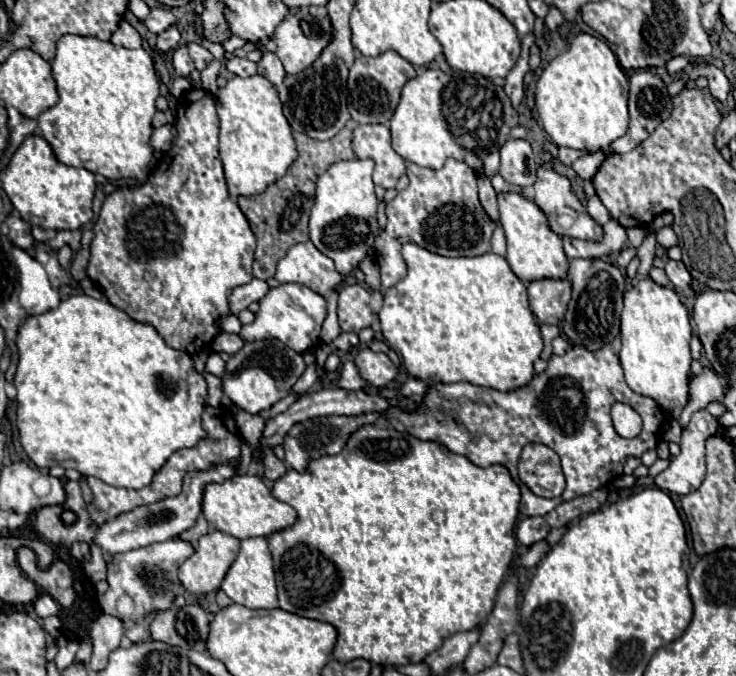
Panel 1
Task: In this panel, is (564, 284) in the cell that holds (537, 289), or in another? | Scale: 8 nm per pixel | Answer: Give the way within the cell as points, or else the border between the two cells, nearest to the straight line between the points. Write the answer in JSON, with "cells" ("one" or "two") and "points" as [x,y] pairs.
{"cells":"one","points":[[542,283]]}

